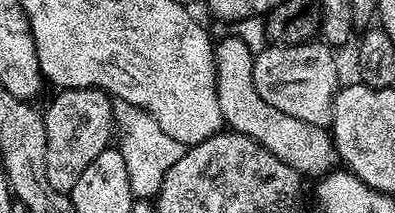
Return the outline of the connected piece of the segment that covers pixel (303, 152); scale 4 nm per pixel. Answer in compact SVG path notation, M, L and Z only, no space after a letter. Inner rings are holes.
M225 39L215 47L217 56L217 100L221 109L221 118L229 131L237 131L263 145L281 161L287 161L291 169L295 169L303 177L322 177L338 166L337 149L333 145L332 134L326 128L316 127L307 121L299 121L299 117L291 117L291 113L282 113L275 105L267 105L263 97L259 97L259 89L255 89L253 76L254 48L249 48L241 39Z

